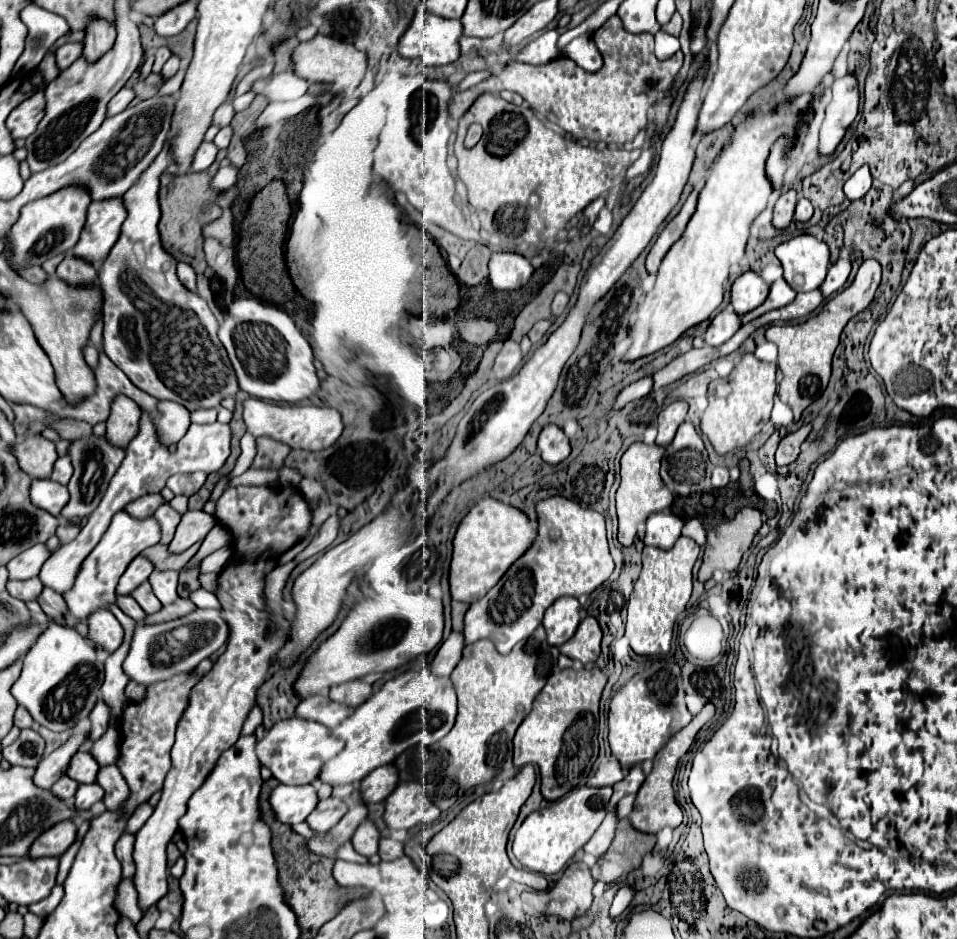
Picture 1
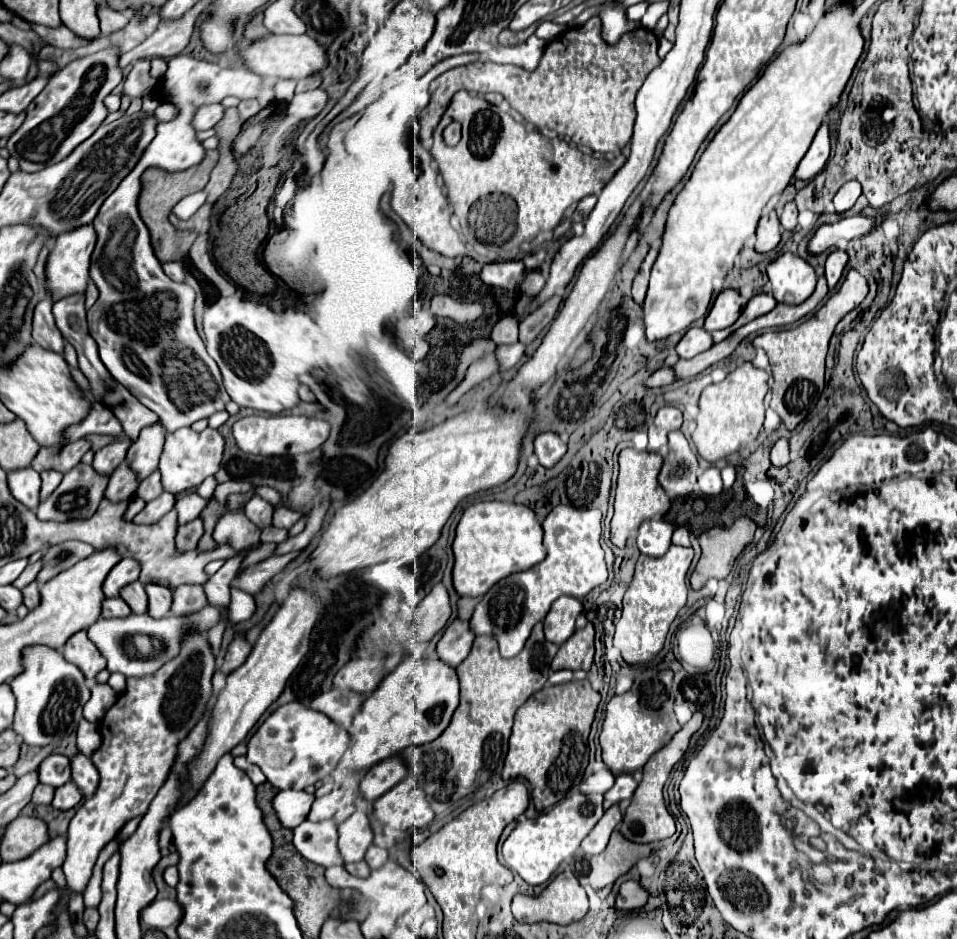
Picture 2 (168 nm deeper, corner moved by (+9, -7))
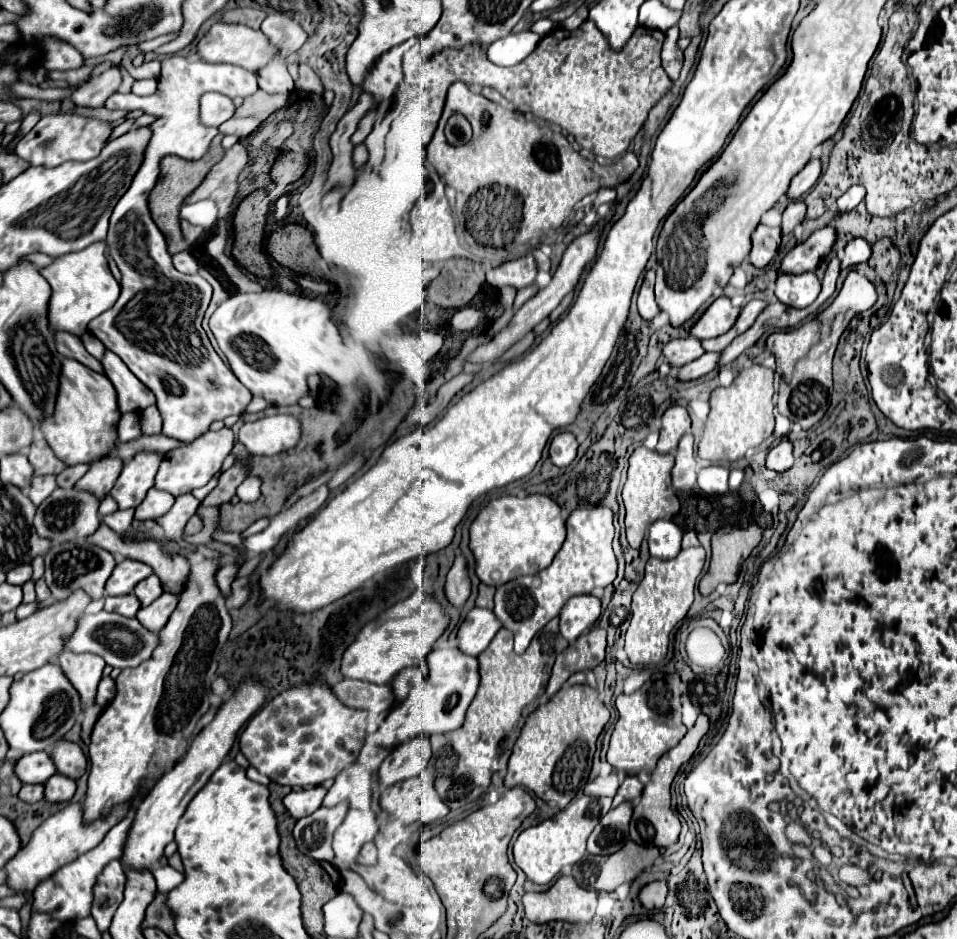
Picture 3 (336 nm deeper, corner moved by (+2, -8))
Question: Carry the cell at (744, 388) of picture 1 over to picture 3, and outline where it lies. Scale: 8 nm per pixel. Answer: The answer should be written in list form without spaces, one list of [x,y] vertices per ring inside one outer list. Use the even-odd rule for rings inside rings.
[[[753,364],[741,370],[731,386],[711,392],[711,412],[705,424],[701,450],[697,452],[703,460],[735,462],[743,458],[749,448],[757,448],[773,434],[773,374],[773,370]]]

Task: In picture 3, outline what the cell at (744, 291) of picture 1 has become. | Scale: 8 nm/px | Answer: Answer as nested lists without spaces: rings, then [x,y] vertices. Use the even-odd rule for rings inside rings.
[[[717,298],[703,314],[701,318],[691,326],[689,334],[695,336],[697,340],[707,340],[707,338],[717,338],[731,330],[739,316],[739,308],[733,308],[729,298]]]

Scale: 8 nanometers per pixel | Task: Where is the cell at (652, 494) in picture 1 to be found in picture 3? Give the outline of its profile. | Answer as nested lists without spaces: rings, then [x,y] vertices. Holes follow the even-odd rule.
[[[639,446],[633,456],[629,458],[629,476],[623,486],[623,502],[627,508],[625,526],[627,526],[627,540],[631,548],[639,548],[645,536],[645,530],[659,518],[671,518],[679,512],[681,504],[671,486],[671,468],[675,464],[673,454],[659,454],[655,450],[647,450]]]

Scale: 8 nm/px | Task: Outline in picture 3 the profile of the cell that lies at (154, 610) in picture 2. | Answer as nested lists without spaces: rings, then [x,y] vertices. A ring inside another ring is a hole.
[[[165,592],[157,600],[153,600],[149,606],[141,608],[141,612],[137,612],[135,618],[143,624],[143,628],[149,628],[149,632],[157,632],[167,624],[175,606],[177,606],[177,596]]]

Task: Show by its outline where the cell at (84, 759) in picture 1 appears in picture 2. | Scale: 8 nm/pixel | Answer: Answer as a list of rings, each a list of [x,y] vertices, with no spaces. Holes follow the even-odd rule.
[[[50,755],[38,767],[40,783],[62,787],[62,783],[70,781],[70,759],[64,755]]]

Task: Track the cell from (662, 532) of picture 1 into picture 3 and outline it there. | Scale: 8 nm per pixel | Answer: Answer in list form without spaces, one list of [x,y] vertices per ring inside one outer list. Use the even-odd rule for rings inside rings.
[[[657,520],[649,528],[649,550],[655,558],[675,558],[681,550],[684,531],[671,520]]]

